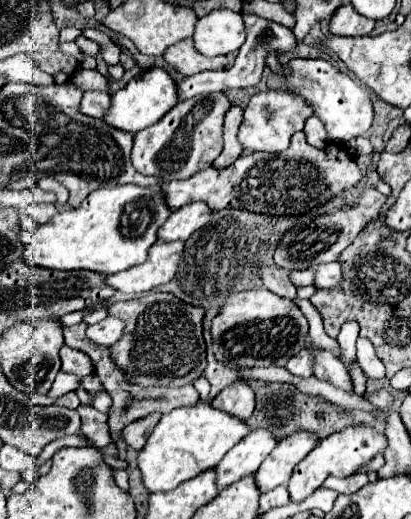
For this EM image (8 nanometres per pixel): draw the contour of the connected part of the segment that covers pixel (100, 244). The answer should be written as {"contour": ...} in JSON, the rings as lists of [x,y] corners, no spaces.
{"contour":[[[116,186],[98,188],[78,206],[58,212],[48,224],[34,230],[24,230],[20,240],[24,244],[22,260],[42,268],[54,270],[94,270],[114,274],[148,258],[148,250],[156,244],[158,228],[172,214],[166,196],[150,186]]]}

